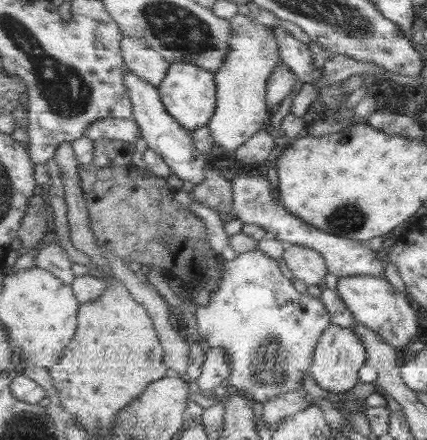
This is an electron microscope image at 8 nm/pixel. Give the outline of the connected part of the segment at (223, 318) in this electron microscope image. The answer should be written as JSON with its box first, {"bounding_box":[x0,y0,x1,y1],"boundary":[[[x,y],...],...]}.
{"bounding_box":[191,249,332,404],"boundary":[[[260,249],[242,252],[235,259],[225,261],[218,291],[211,294],[208,305],[195,305],[193,313],[198,332],[191,336],[201,336],[209,347],[224,348],[232,366],[229,385],[246,390],[250,397],[262,404],[272,397],[296,391],[299,386],[305,385],[303,379],[311,371],[319,340],[332,322],[329,309],[322,299],[307,297],[296,291],[290,279],[280,271],[278,261]]]}

